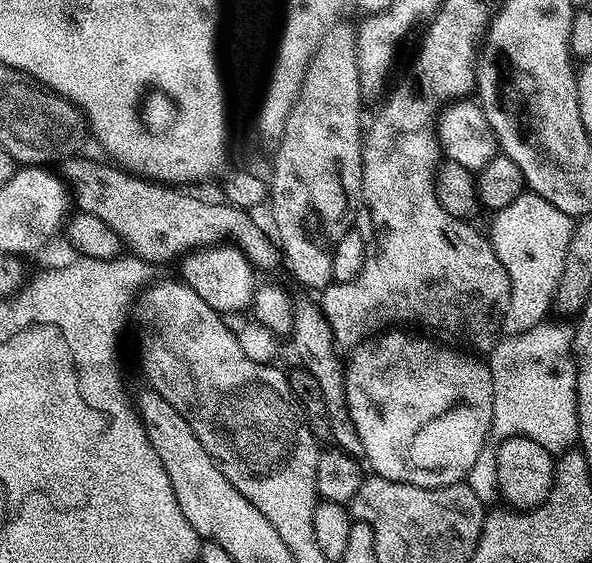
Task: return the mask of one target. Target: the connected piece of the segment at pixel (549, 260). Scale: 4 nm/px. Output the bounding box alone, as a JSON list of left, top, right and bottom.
[488,191,575,337]

